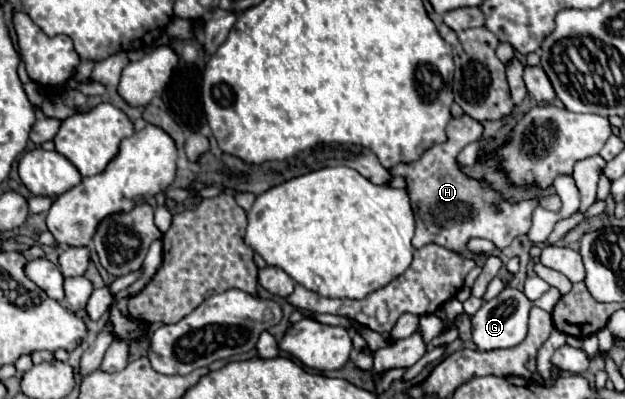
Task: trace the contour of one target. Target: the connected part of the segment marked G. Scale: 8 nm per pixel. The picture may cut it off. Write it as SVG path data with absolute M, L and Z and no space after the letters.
M506 288L498 298L484 302L482 308L472 316L472 340L478 346L478 350L488 352L496 348L514 348L526 338L528 330L528 312L532 308L532 302L514 288Z

